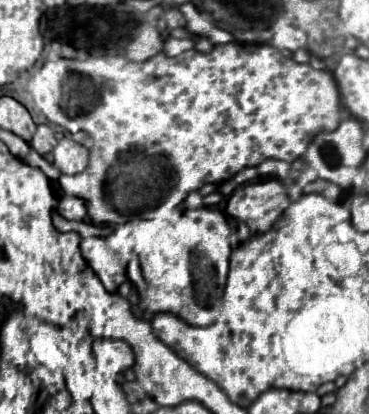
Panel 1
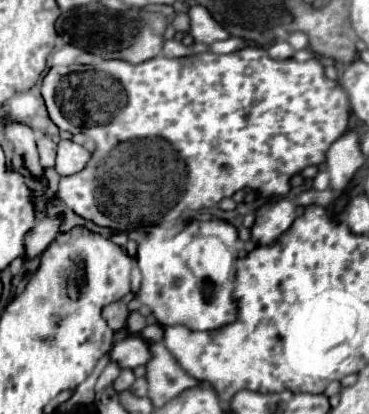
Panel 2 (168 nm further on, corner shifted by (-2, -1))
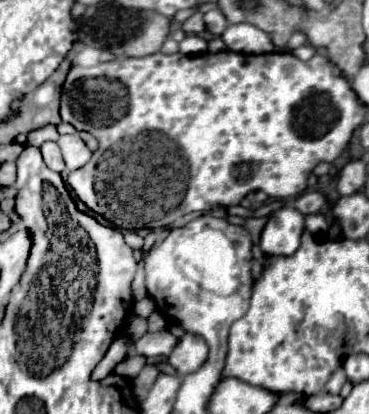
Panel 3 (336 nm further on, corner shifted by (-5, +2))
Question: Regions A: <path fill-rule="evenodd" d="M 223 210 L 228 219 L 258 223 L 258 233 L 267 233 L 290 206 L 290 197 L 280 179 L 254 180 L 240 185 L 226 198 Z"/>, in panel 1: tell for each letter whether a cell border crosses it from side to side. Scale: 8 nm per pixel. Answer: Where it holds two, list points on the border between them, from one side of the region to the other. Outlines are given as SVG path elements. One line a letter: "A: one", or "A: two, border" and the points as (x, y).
A: one

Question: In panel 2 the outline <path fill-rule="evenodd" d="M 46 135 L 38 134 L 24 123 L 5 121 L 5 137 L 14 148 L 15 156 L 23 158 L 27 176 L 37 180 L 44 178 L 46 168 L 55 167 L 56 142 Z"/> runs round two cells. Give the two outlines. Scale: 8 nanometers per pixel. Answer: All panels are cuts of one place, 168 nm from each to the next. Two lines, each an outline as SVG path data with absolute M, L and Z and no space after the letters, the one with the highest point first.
M5 121L5 137L14 148L15 156L23 158L23 170L27 172L27 176L42 180L45 168L39 162L37 135L24 123Z
M47 134L37 135L37 151L39 153L39 162L43 168L55 167L54 158L56 158L56 142L46 136Z

